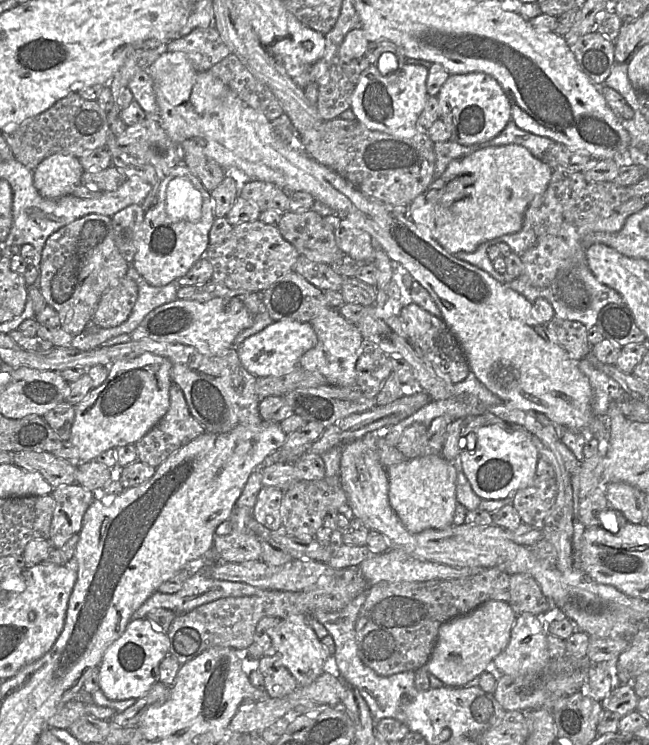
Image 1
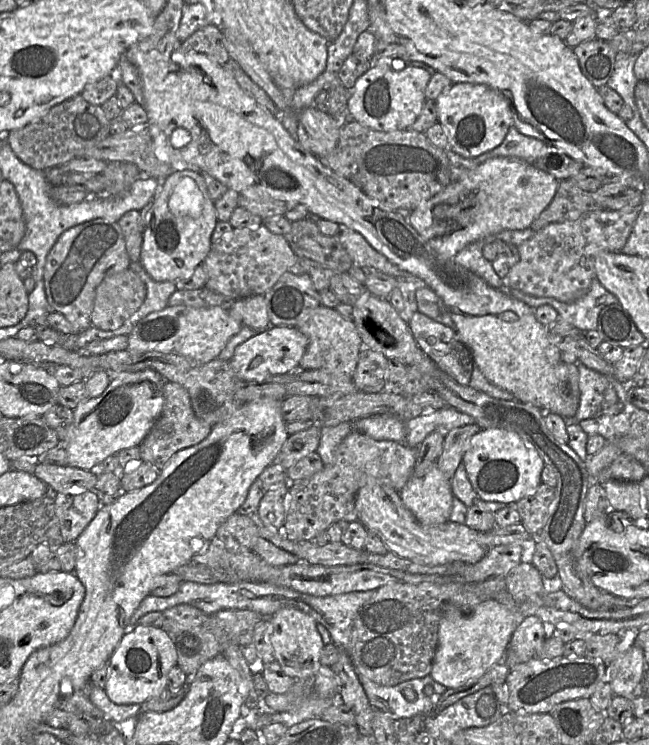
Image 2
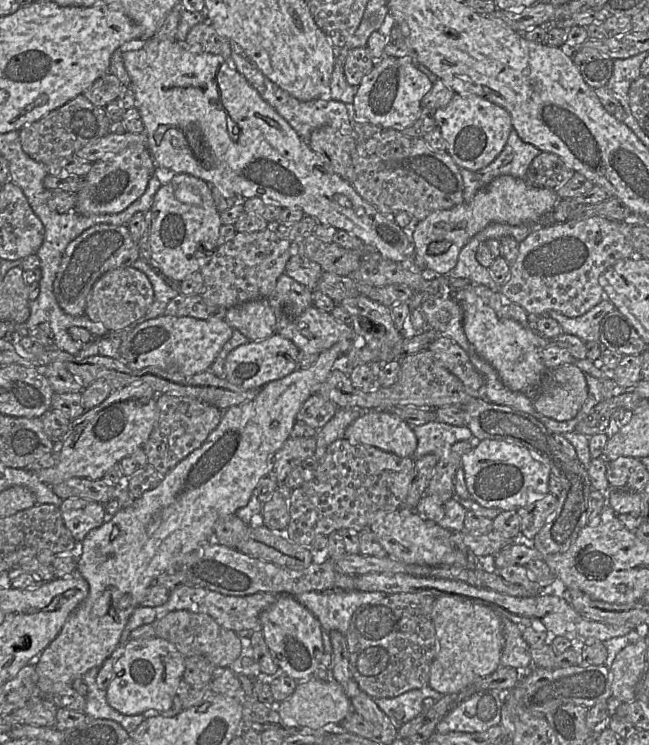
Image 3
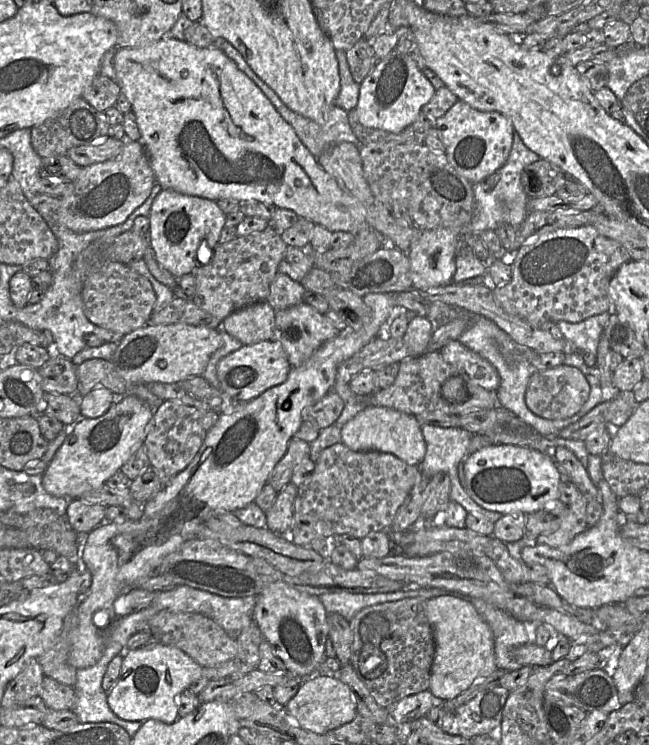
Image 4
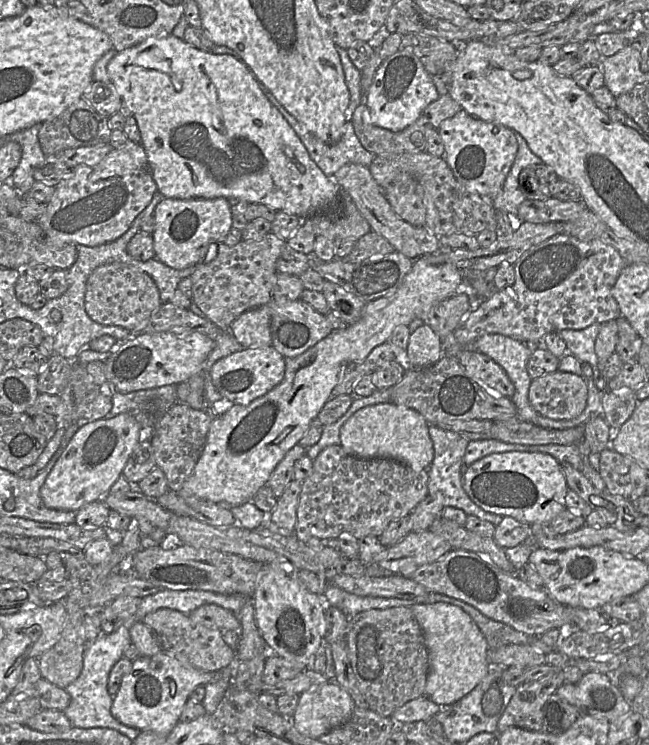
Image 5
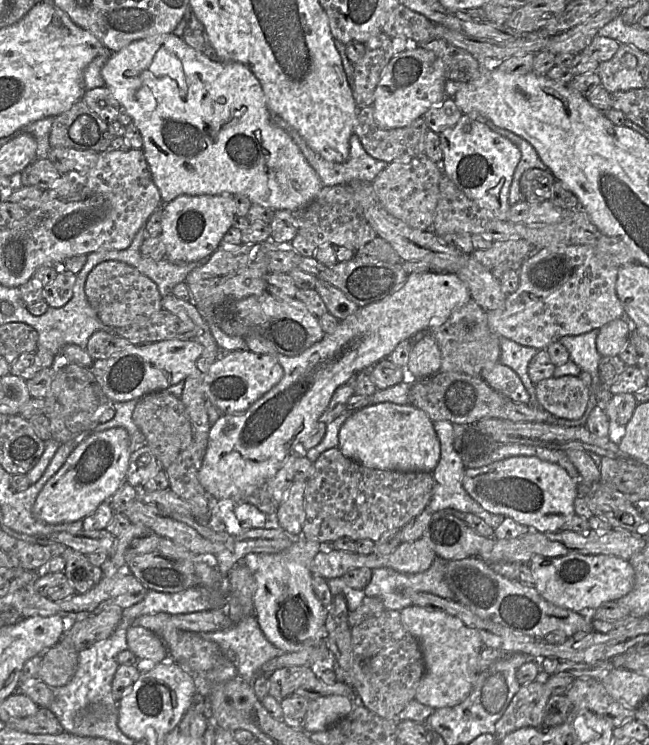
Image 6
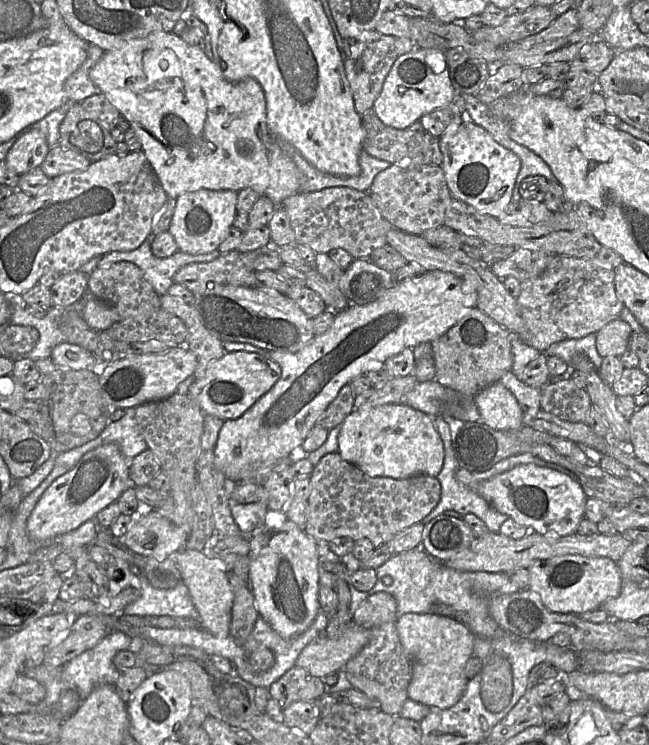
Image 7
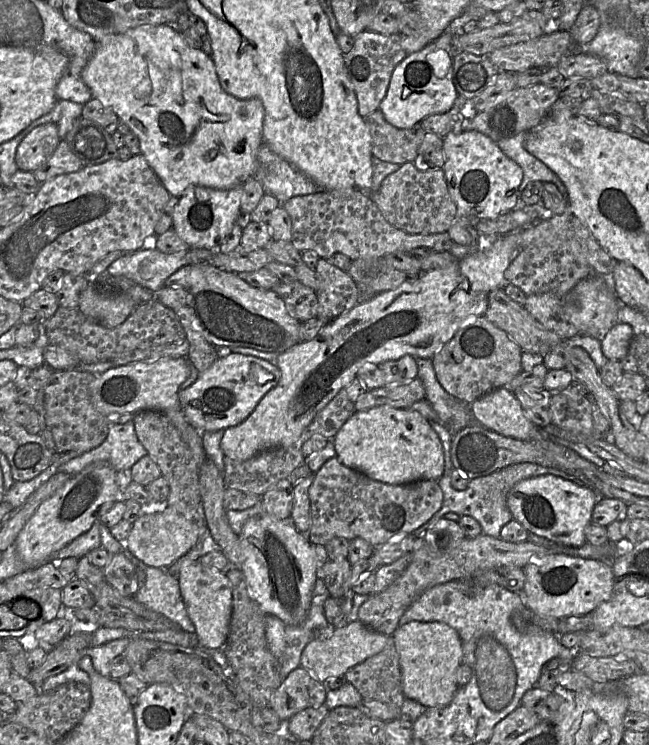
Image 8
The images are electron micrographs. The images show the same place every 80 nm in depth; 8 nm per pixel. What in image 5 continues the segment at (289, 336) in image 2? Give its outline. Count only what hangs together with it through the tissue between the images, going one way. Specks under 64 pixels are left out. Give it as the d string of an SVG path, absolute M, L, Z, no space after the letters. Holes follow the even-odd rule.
M273 346L245 348L218 360L211 368L211 379L222 395L232 404L249 405L278 386L285 378L285 357Z

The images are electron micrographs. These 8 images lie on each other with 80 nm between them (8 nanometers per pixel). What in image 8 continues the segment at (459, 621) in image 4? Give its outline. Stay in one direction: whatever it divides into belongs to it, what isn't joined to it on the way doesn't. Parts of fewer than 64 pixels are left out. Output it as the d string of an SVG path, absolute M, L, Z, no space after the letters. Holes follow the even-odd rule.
M411 621L399 625L392 636L399 656L405 698L415 700L426 708L448 705L459 688L457 669L463 656L457 631L443 622Z

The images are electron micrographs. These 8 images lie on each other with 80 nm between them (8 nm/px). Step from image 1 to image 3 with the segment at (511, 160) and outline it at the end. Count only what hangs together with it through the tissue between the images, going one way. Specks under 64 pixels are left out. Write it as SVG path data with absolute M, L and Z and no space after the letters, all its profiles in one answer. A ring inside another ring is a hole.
M501 175L480 189L470 202L451 209L434 211L418 221L413 233L414 261L423 270L448 277L456 266L464 245L488 225L495 222L514 226L525 224L533 226L533 230L559 200L553 189L535 187L525 179Z

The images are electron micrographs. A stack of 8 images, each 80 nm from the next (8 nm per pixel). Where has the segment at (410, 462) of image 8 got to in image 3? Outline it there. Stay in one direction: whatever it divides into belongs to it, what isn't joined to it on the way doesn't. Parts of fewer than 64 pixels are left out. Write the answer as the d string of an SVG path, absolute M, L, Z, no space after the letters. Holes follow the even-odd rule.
M384 410L364 411L347 427L345 438L400 457L413 457L418 443L412 426Z

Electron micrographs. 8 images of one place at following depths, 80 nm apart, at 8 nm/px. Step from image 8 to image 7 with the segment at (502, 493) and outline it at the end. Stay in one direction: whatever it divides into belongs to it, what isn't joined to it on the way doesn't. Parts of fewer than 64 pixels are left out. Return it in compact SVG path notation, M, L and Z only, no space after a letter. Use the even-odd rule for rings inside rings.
M436 417L432 420L433 425L438 432L442 443L443 443L443 448L444 448L444 461L443 461L443 467L436 477L437 480L439 481L441 485L441 498L438 502L438 504L435 506L435 508L428 514L426 515L421 523L426 525L428 522L430 522L433 518L439 516L440 514L444 513L446 510L455 510L462 515L467 514L467 513L472 513L476 515L478 518L480 518L485 525L487 526L489 532L491 533L497 533L502 525L502 523L508 518L507 515L500 513L496 509L494 509L477 491L477 487L480 483L498 475L503 472L506 472L508 470L511 470L517 465L520 464L536 464L538 466L544 466L548 468L555 469L557 471L560 471L562 473L567 474L570 476L572 479L578 481L575 477L575 474L569 471L568 469L555 464L551 462L544 461L538 457L535 457L529 453L522 453L518 455L514 455L511 457L508 457L497 464L495 464L493 467L491 467L489 470L481 472L481 473L471 473L471 482L468 484L468 486L464 486L461 483L459 483L456 479L456 471L458 469L457 462L455 455L453 453L452 449L452 438L451 438L451 432L450 432L450 427L447 424L447 422L444 421L442 417Z

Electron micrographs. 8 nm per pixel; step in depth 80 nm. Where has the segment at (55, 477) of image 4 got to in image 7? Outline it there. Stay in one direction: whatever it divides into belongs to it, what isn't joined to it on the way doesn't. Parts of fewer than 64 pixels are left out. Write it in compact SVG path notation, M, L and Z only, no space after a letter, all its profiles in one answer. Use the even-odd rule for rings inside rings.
M104 444L85 453L78 463L68 472L55 479L44 491L27 520L27 531L34 540L47 540L75 530L109 504L116 502L128 487L130 461L120 452L115 444Z

